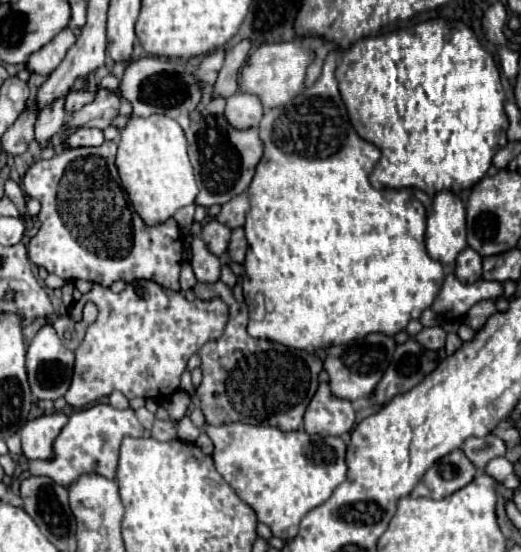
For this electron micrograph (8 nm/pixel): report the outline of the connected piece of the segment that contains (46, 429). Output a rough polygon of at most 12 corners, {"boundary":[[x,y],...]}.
{"boundary":[[65,414],[39,416],[21,430],[29,460],[51,460]]}

